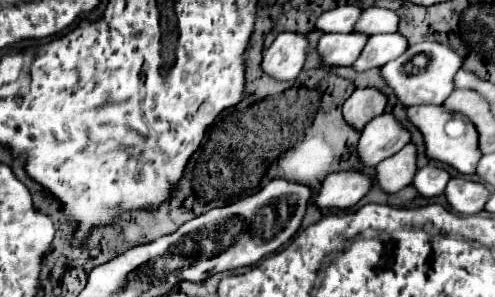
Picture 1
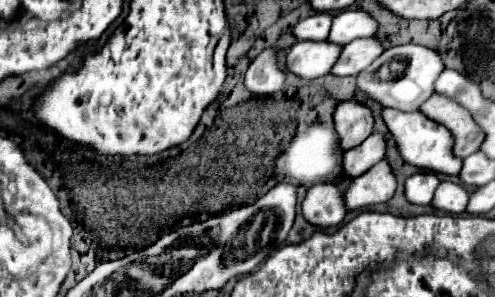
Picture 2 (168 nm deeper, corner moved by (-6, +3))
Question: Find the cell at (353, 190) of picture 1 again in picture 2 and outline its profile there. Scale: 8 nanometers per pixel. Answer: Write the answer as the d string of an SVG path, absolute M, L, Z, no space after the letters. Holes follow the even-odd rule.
M334 184L312 186L302 202L302 216L318 228L338 226L346 216L342 194Z

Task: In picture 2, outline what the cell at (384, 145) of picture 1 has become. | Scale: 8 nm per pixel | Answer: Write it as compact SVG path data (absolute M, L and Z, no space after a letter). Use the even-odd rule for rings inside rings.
M370 134L360 146L348 150L342 158L342 172L348 178L358 178L384 158L386 142L380 134Z

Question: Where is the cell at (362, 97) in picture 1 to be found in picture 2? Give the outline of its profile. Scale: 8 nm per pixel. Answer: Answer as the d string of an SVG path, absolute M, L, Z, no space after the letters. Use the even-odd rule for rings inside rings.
M344 102L334 112L334 130L338 134L340 152L362 144L372 134L372 112L358 102Z

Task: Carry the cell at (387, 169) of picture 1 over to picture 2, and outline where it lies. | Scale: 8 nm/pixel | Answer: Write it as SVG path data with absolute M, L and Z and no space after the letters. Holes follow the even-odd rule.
M380 160L366 174L354 178L344 192L346 210L360 210L384 204L396 190L396 178L386 160Z

